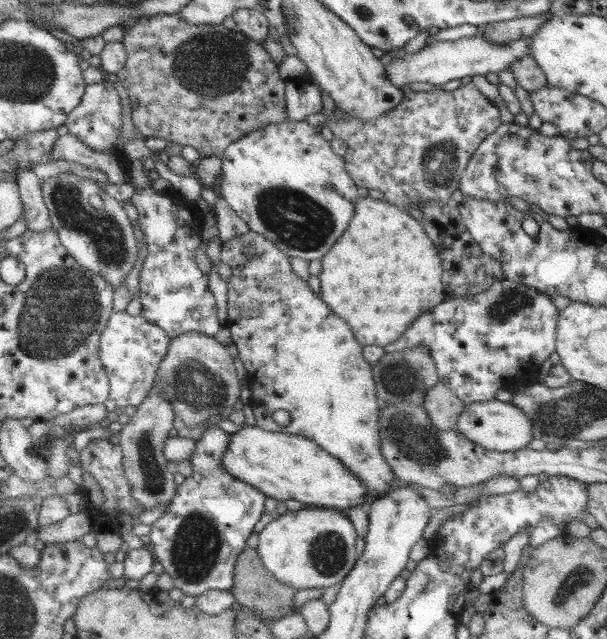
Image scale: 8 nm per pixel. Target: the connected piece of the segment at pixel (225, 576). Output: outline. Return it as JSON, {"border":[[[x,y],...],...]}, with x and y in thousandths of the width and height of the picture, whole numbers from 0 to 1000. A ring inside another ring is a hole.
{"border":[[[359,665],[333,681],[316,714],[318,743],[295,759],[278,798],[249,829],[247,856],[255,872],[287,906],[287,919],[310,933],[328,934],[348,923],[387,920],[395,869],[410,856],[409,844],[440,803],[442,775],[389,750],[369,728],[379,689],[382,681]]]}

